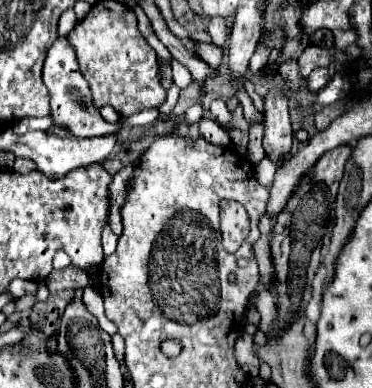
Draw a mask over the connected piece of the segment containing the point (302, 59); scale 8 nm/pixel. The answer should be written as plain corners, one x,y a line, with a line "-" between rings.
308,45
306,51
298,57
298,71
300,71
300,77
308,77
312,69
316,67
328,67
330,63
330,55
326,49
322,47
316,47
316,45

